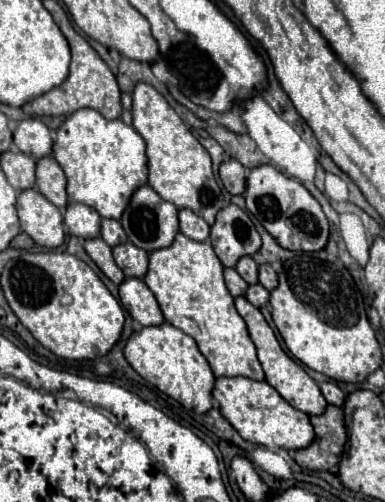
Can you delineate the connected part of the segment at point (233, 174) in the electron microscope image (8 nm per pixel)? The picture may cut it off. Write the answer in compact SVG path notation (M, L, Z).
M230 158L230 160L222 162L218 174L220 174L224 188L230 194L242 194L244 192L244 188L246 188L246 168L238 160Z

